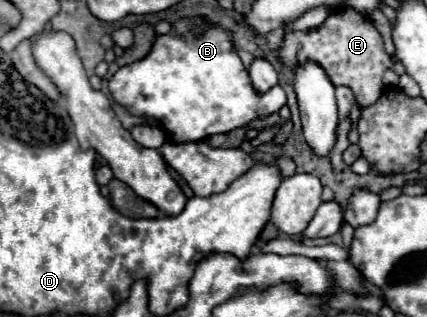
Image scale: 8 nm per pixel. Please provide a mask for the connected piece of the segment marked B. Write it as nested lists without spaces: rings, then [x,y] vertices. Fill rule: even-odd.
[[[178,19],[172,23],[172,31],[166,35],[156,35],[152,49],[140,61],[120,67],[114,77],[108,81],[108,89],[114,95],[114,101],[126,109],[130,115],[156,119],[166,139],[172,143],[188,143],[188,141],[204,141],[216,133],[228,133],[238,127],[246,127],[248,119],[258,119],[276,113],[286,105],[286,93],[280,85],[274,85],[266,93],[248,91],[248,71],[244,69],[232,41],[232,33],[222,25],[210,25],[202,19]]]

